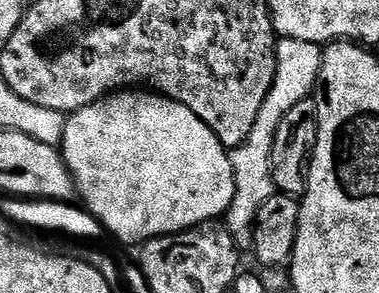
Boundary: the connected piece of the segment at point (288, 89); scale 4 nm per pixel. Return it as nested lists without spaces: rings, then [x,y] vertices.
[[[277,41],[276,76],[272,91],[266,96],[266,104],[262,104],[262,112],[258,112],[258,121],[250,130],[250,136],[246,136],[244,143],[235,147],[230,154],[234,172],[234,200],[226,215],[226,228],[237,247],[248,248],[252,245],[258,212],[274,192],[272,145],[274,136],[278,136],[278,124],[282,124],[286,112],[290,112],[294,104],[302,104],[313,97],[320,80],[321,53],[321,47],[314,42]]]

